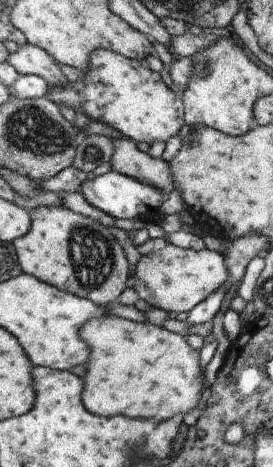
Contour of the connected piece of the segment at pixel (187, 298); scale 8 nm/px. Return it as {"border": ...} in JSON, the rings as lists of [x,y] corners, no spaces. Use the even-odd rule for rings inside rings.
{"border":[[[168,242],[163,249],[153,250],[140,258],[132,274],[131,285],[139,300],[146,301],[151,307],[179,313],[189,312],[210,293],[229,283],[228,280],[228,267],[220,253],[208,248],[195,251]]]}

